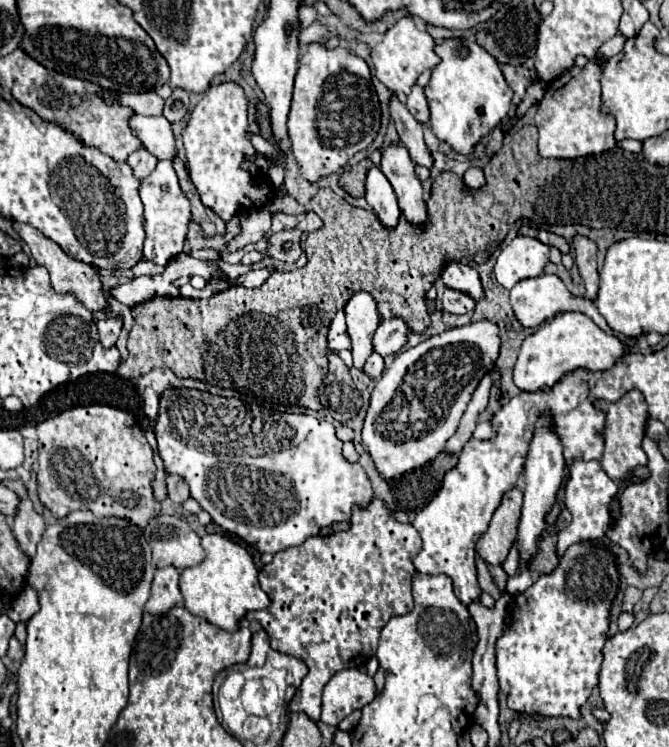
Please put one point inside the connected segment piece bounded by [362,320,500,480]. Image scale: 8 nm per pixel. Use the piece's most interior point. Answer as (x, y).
(416, 406)

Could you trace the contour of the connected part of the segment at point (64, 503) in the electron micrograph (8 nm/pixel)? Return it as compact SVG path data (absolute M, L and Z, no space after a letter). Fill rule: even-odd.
M76 406L38 424L38 496L58 520L74 510L90 510L100 518L116 516L144 530L160 514L160 502L152 494L154 474L150 444L136 420L120 408Z

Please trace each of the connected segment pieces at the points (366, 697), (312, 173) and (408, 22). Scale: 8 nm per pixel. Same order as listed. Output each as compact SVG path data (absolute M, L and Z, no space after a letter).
M356 668L342 670L330 678L328 686L324 686L320 722L338 726L342 718L352 714L356 708L364 708L374 698L376 686L366 672L360 672Z
M310 44L298 58L292 108L288 114L288 134L292 154L302 176L316 184L324 176L338 172L356 154L366 150L380 130L380 102L372 86L368 64L344 50L328 50L322 44Z
M400 18L386 34L384 40L380 44L376 44L376 48L372 48L372 64L374 64L374 72L376 78L388 86L394 94L410 94L410 88L416 84L418 76L428 70L434 68L440 58L434 52L434 38L424 32L418 30L412 18Z

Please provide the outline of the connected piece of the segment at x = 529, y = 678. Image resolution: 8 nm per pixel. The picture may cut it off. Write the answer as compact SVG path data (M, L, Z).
M578 542L564 552L552 574L542 574L530 588L514 598L508 630L496 642L496 672L500 690L508 694L508 708L520 714L536 712L542 716L582 718L582 706L586 704L592 688L598 684L602 646L608 640L610 608L618 594L618 586L620 574L614 554L606 546Z

